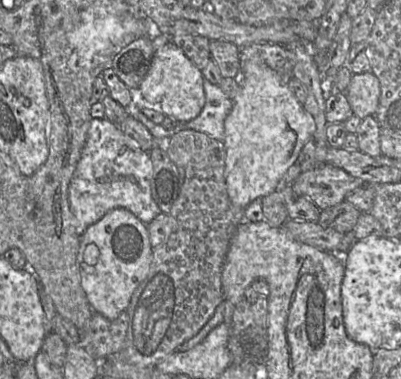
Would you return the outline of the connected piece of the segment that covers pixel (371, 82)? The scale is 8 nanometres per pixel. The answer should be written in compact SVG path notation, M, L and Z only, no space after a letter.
M371 71L352 74L349 86L345 91L353 113L361 119L369 115L375 116L380 94L379 80Z

